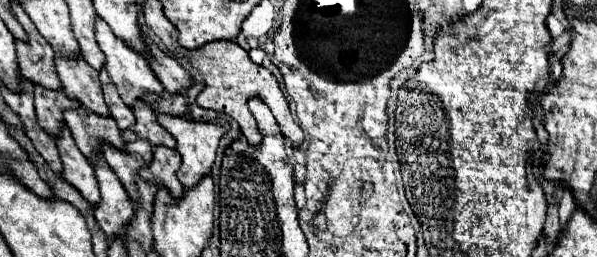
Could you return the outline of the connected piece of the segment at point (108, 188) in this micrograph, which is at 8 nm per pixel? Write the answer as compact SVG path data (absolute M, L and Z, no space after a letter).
M104 157L94 161L94 171L96 171L96 179L100 183L100 193L102 193L102 201L98 203L98 207L94 207L94 217L100 229L110 239L124 237L124 227L128 227L128 223L132 221L134 203L130 201L120 179L108 167Z

